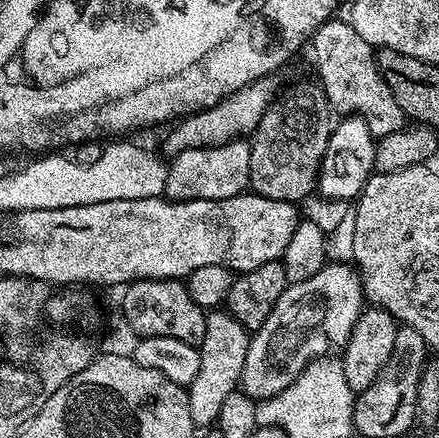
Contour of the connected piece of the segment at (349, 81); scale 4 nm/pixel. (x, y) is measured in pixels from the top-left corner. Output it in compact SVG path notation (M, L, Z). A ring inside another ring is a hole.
M340 17L327 19L317 31L312 34L310 48L312 47L312 59L316 62L318 82L324 88L324 95L328 98L329 108L333 112L341 111L344 115L357 115L368 126L367 134L372 137L389 135L395 131L403 131L406 126L406 116L394 101L394 93L390 93L390 85L382 77L380 70L376 68L376 51L362 38L358 29L354 29L351 22L340 20Z

